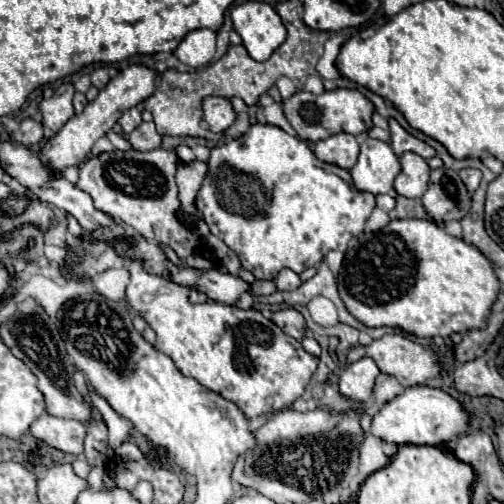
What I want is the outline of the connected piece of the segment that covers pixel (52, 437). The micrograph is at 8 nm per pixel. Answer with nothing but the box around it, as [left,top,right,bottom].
[30,415,86,455]

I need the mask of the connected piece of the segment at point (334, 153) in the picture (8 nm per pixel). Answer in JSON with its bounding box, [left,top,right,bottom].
[314,133,360,169]

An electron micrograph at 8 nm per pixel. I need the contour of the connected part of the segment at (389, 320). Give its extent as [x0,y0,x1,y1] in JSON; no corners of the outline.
[336,219,500,337]

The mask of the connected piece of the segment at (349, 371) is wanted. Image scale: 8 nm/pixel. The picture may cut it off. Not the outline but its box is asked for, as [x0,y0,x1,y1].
[340,357,380,401]

